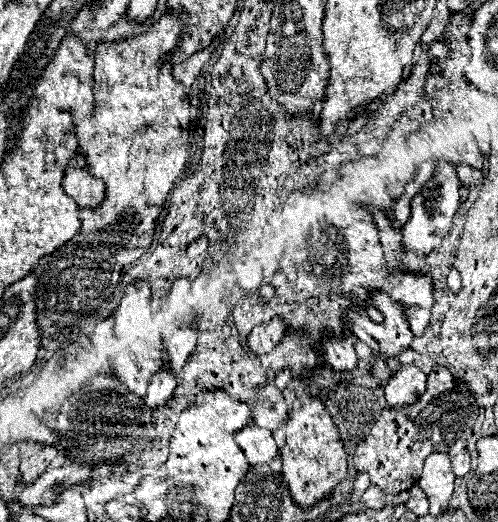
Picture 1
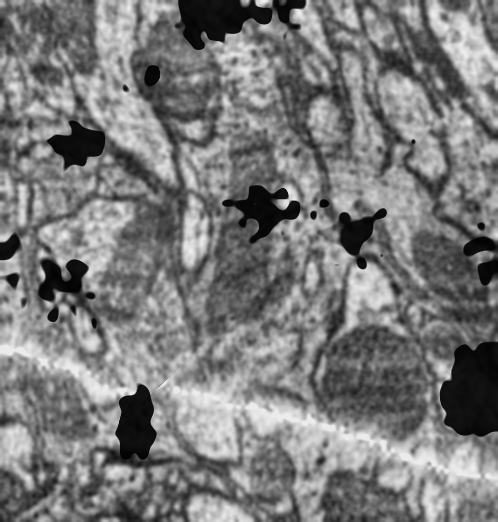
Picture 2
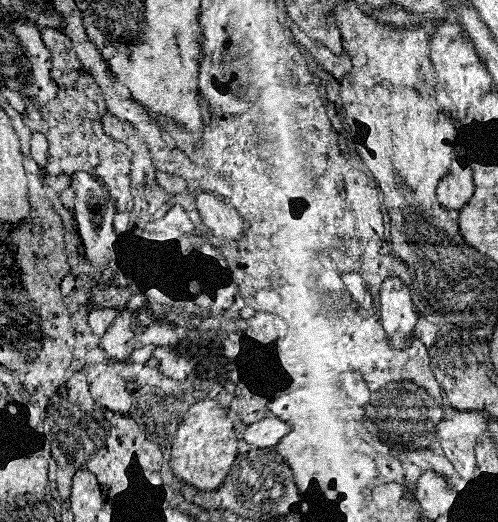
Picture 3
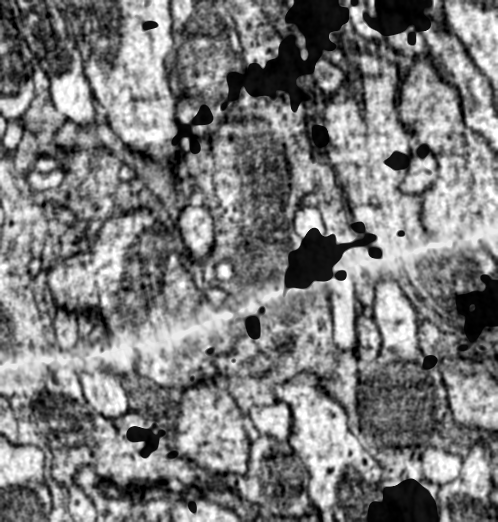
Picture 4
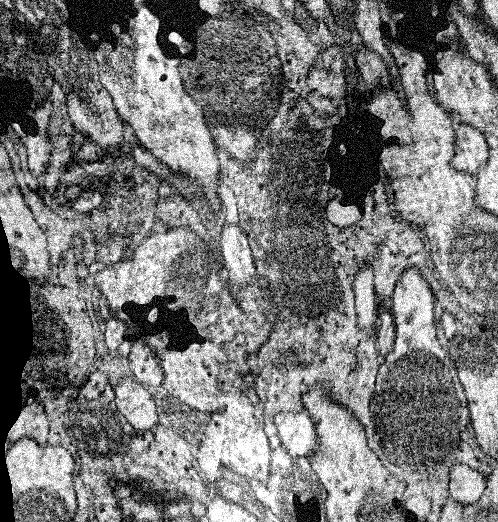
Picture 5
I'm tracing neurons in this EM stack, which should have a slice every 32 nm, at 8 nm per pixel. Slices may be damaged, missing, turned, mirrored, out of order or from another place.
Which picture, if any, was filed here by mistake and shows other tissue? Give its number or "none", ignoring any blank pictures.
none

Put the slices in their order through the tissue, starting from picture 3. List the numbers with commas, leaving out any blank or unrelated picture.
3, 1, 4, 5, 2

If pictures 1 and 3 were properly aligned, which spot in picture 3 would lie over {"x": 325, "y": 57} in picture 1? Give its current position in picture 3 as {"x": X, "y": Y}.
{"x": 203, "y": 69}

